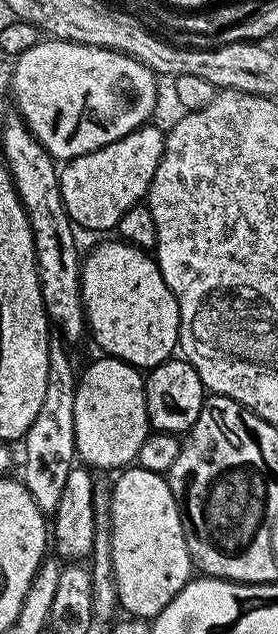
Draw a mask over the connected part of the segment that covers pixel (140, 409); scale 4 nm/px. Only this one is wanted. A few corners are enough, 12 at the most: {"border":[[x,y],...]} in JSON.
{"border":[[98,356],[76,388],[78,458],[129,467],[149,430],[139,367]]}

